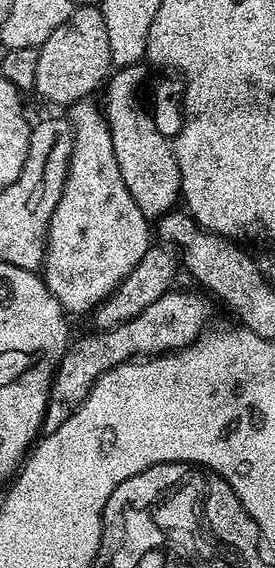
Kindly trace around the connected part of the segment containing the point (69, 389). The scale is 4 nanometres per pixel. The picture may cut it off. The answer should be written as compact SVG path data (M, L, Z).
M171 289L166 295L159 297L159 301L147 305L147 309L143 309L139 317L131 317L131 321L106 331L94 330L93 335L83 336L78 343L77 340L70 342L65 348L65 356L57 360L53 373L49 400L41 422L42 436L47 437L55 433L55 429L61 428L67 422L67 417L71 417L75 409L79 409L79 405L83 405L83 401L89 398L89 390L103 373L138 359L167 355L170 351L181 351L201 338L203 332L210 326L209 314L213 311L212 305L208 303L210 300L200 290L197 290L198 292L177 290Z

